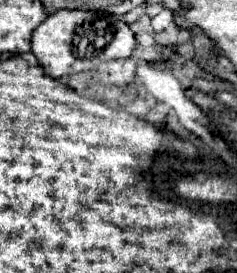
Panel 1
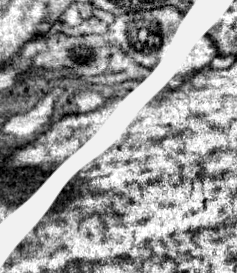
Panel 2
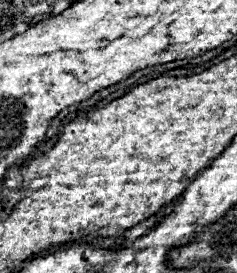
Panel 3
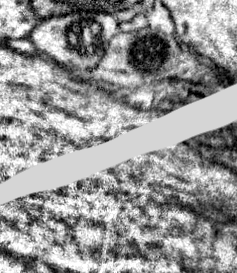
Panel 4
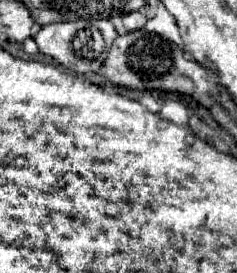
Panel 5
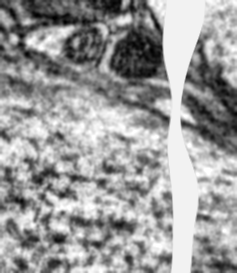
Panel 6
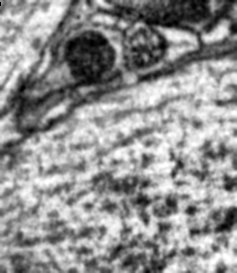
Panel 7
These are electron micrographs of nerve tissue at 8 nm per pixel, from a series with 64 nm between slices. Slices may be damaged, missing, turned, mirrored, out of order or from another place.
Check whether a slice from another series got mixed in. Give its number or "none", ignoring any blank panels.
3

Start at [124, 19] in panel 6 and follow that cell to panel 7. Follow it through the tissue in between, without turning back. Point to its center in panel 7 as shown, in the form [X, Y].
[106, 19]

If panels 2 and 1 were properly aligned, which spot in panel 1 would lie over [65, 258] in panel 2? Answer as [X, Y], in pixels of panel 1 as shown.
[178, 253]

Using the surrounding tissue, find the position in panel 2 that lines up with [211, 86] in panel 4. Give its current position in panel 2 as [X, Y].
[15, 95]

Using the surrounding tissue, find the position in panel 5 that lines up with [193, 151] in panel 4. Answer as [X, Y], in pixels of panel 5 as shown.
[184, 135]

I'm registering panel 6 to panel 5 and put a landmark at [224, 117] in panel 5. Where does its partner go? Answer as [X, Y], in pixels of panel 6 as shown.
[226, 117]

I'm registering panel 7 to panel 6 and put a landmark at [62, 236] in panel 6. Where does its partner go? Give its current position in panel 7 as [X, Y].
[161, 237]

